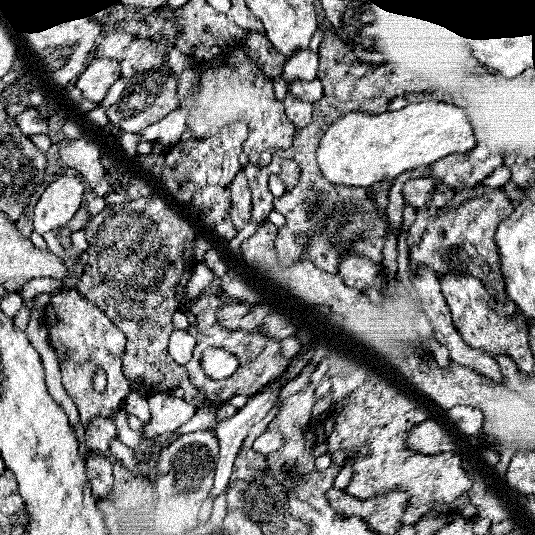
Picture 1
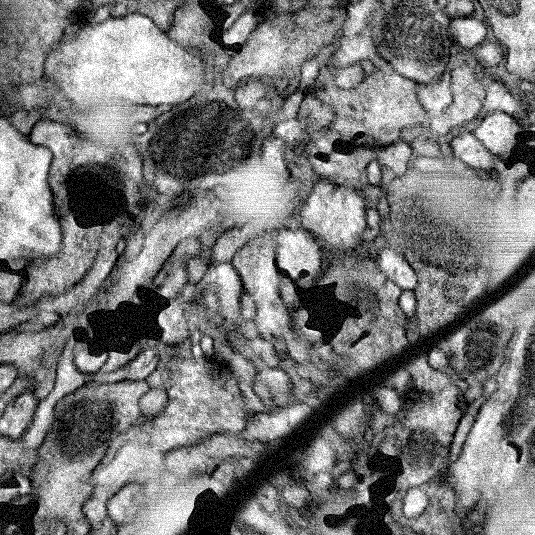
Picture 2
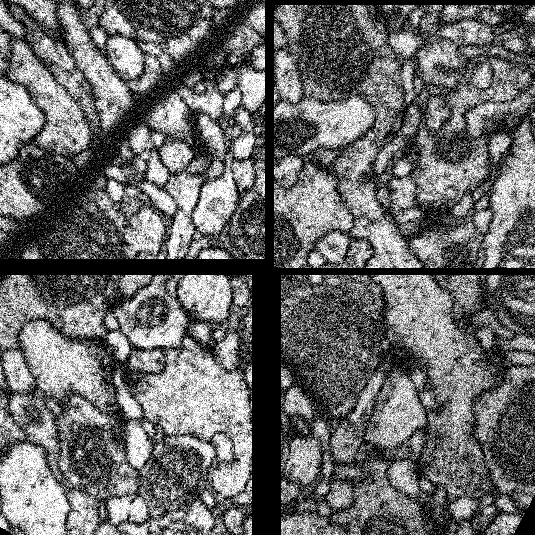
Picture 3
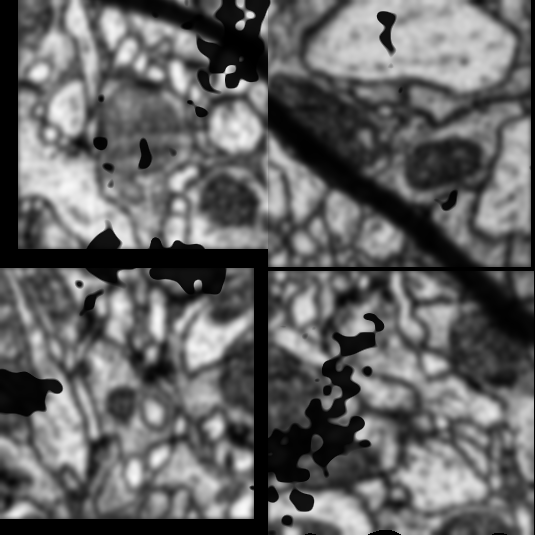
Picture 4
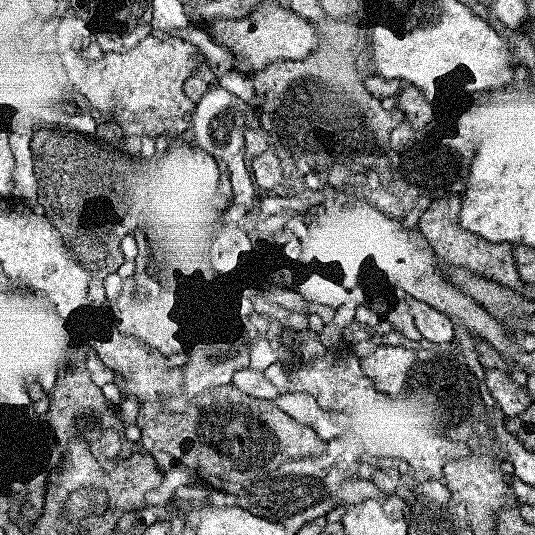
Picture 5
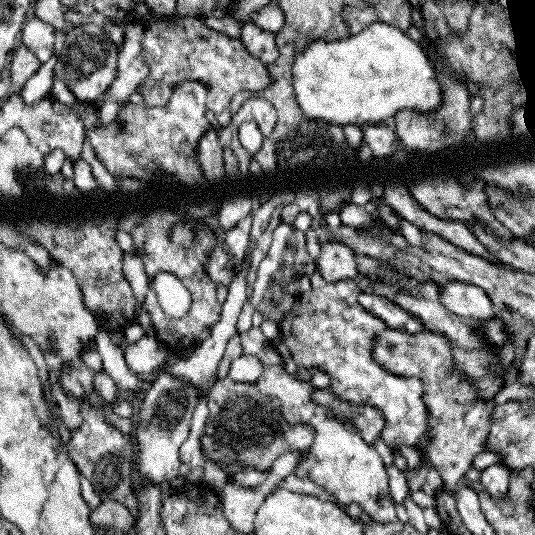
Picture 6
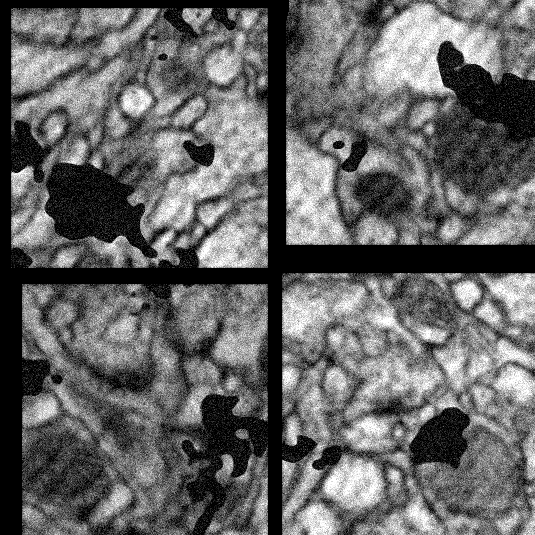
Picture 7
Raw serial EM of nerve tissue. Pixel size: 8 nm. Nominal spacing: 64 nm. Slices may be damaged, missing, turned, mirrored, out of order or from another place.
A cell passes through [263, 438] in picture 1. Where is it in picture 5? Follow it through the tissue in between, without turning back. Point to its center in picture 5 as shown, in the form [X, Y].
[244, 382]

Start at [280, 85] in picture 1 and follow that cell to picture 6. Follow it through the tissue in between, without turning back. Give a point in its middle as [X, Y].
[229, 27]

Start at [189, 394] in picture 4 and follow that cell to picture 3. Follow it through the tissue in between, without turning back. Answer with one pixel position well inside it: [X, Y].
[343, 46]

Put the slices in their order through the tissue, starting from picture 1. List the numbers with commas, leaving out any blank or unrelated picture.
1, 6, 7, 2, 4, 3, 5

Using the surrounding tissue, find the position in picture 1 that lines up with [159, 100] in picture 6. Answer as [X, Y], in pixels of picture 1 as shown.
[207, 135]

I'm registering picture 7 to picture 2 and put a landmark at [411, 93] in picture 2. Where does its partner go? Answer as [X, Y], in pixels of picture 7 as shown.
[430, 357]

